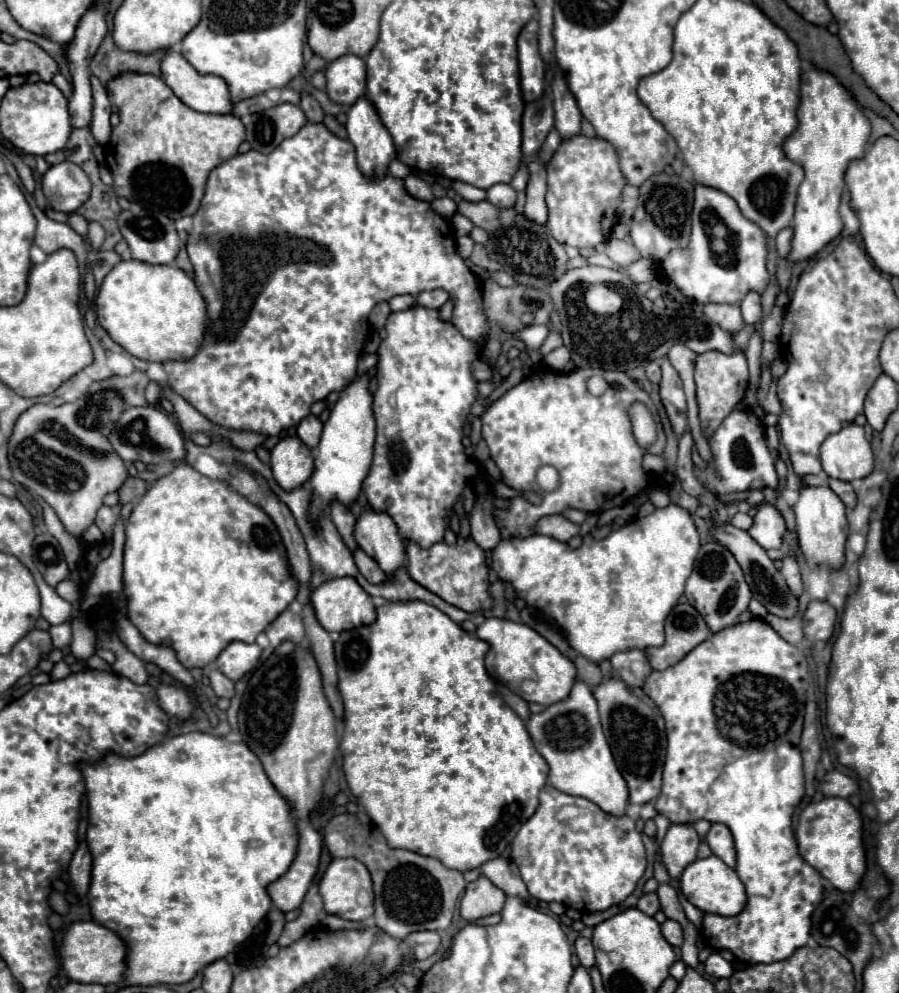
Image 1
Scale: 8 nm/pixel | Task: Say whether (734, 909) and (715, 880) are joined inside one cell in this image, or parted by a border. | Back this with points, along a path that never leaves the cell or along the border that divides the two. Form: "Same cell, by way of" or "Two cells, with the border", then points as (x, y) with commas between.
Same cell, by way of (729, 881)

